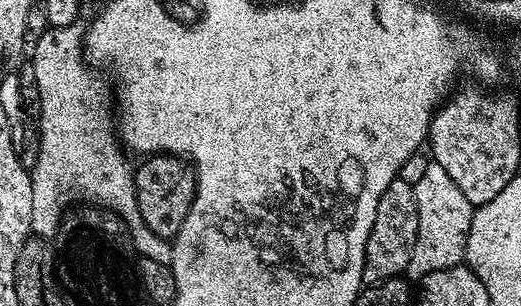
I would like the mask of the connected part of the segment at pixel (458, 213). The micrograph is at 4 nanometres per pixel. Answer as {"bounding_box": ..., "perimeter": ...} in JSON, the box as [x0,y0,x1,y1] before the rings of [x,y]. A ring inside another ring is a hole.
{"bounding_box":[405,161,475,281],"perimeter":[[[433,161],[428,163],[423,178],[413,187],[418,225],[415,246],[405,276],[409,280],[420,281],[432,270],[455,268],[465,260],[475,206],[461,194],[460,187],[449,178],[444,167]]]}

